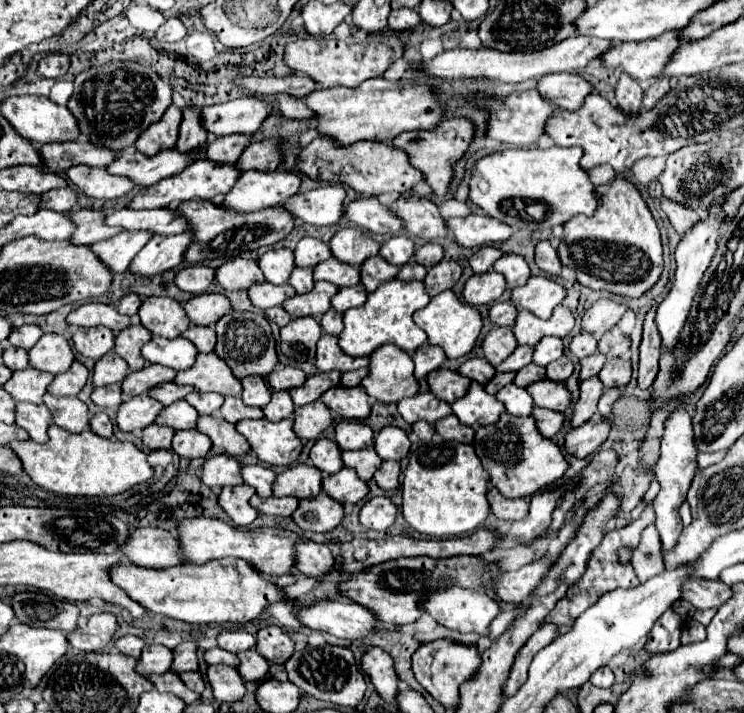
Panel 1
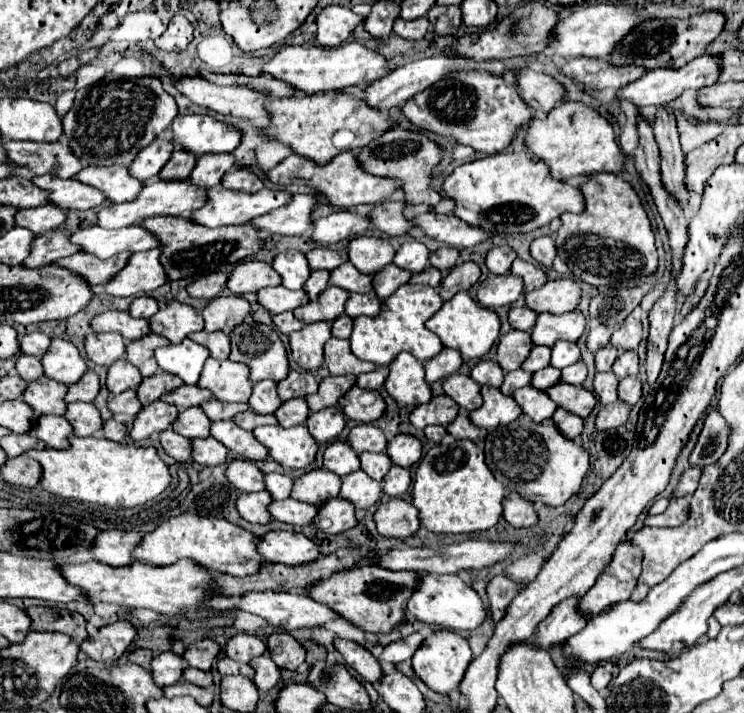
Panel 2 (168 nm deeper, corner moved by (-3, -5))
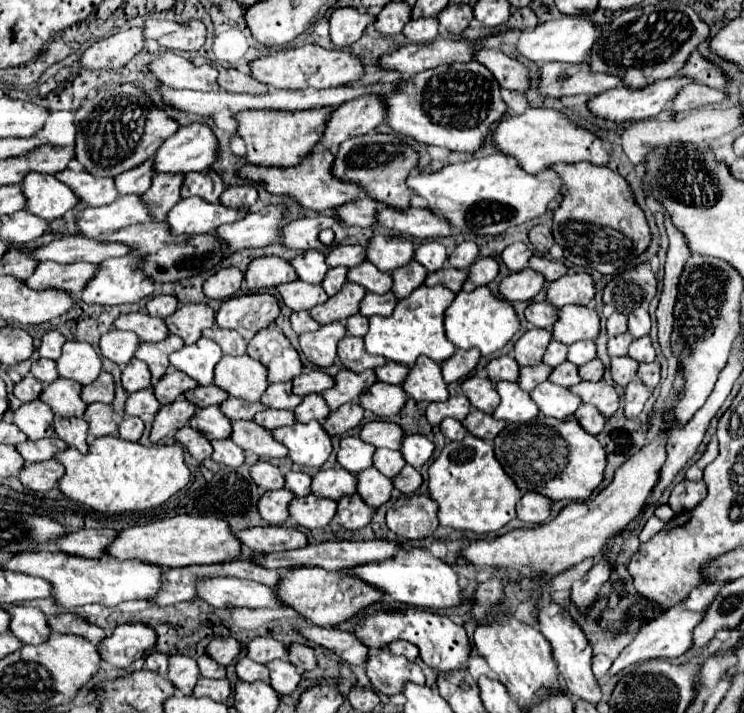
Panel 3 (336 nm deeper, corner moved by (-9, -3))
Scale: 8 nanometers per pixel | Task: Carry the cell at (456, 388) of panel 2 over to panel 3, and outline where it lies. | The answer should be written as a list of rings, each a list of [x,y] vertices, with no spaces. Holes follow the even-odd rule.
[[[478,376],[466,378],[462,384],[462,392],[466,394],[466,398],[470,400],[472,406],[476,406],[488,414],[492,414],[494,408],[500,404],[500,396],[488,378],[478,378]]]

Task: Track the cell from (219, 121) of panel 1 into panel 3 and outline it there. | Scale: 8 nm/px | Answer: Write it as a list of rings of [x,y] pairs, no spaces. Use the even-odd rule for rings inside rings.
[[[188,124],[158,148],[154,172],[188,174],[206,170],[216,160],[216,150],[216,136],[206,124]]]

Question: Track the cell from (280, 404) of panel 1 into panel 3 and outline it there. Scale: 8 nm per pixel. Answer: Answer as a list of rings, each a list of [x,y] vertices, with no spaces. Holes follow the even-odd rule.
[[[308,394],[308,396],[304,396],[302,404],[296,406],[294,414],[296,414],[296,422],[302,422],[302,424],[306,424],[310,420],[320,422],[322,418],[326,418],[330,414],[330,408],[320,394]]]

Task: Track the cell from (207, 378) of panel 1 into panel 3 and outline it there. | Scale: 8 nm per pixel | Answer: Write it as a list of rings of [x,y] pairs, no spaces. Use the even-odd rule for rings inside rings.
[[[224,356],[216,366],[214,384],[230,396],[246,402],[258,402],[268,388],[268,370],[262,362],[244,356]]]

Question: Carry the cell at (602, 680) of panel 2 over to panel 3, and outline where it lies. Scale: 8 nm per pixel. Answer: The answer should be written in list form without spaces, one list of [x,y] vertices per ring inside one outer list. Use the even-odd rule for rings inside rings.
[[[596,654],[596,656],[592,658],[592,672],[594,672],[594,676],[596,676],[598,680],[608,674],[610,666],[612,666],[612,660],[610,660],[608,656],[604,656],[604,654]]]

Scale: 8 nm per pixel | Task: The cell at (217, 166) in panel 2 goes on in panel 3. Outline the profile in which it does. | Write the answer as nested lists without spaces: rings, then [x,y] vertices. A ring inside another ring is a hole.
[[[204,170],[198,174],[186,174],[180,190],[180,198],[190,198],[198,196],[206,202],[218,202],[220,194],[224,192],[224,182],[216,172]]]

